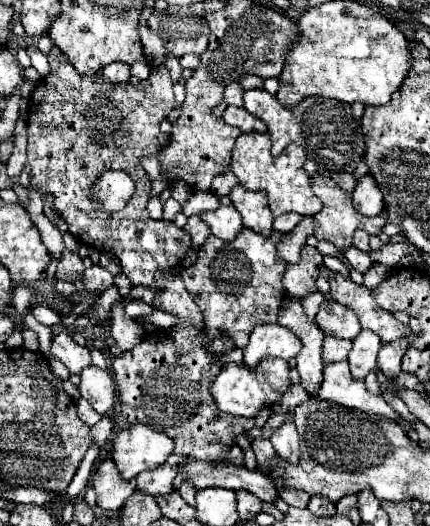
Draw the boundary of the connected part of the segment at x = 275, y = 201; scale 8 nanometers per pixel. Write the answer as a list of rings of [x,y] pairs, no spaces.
[[[250,132],[250,134],[240,134],[236,138],[230,168],[246,190],[254,190],[254,192],[264,190],[268,194],[268,204],[274,216],[280,216],[286,212],[296,212],[300,216],[314,216],[316,212],[322,210],[322,202],[312,192],[310,176],[302,168],[304,162],[306,162],[306,152],[302,150],[302,146],[290,144],[278,158],[274,158],[270,154],[268,134]]]

